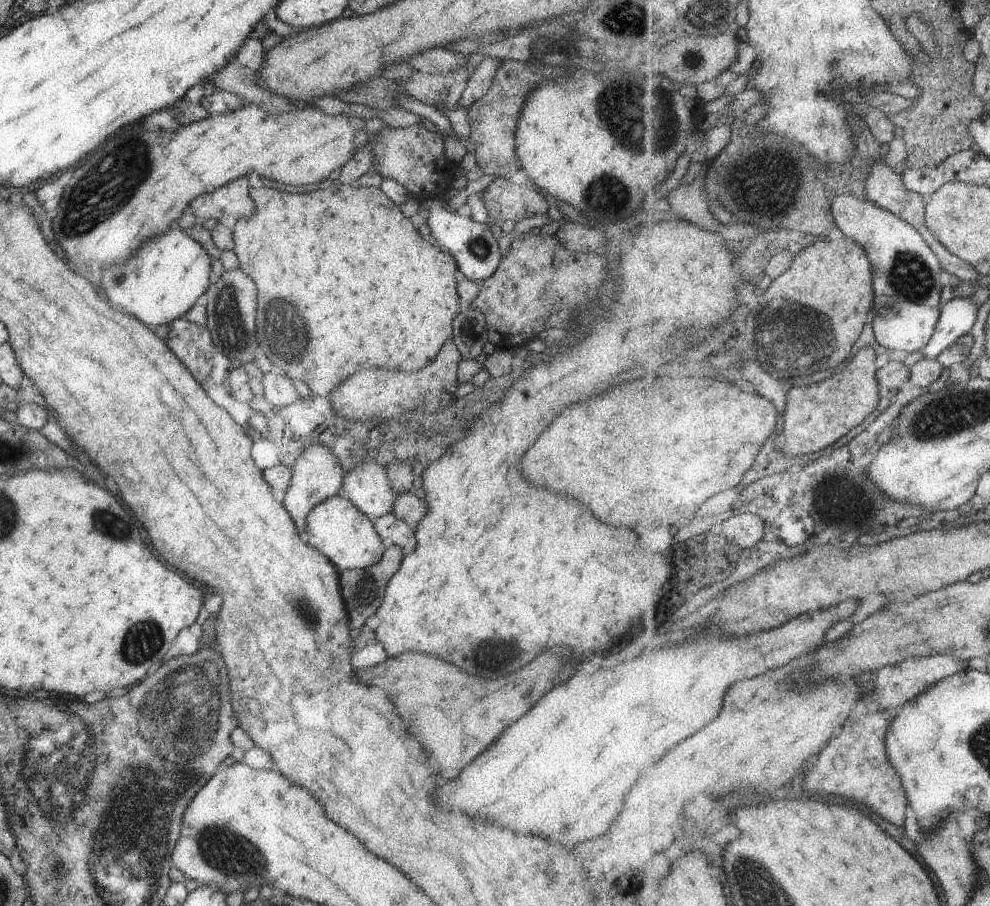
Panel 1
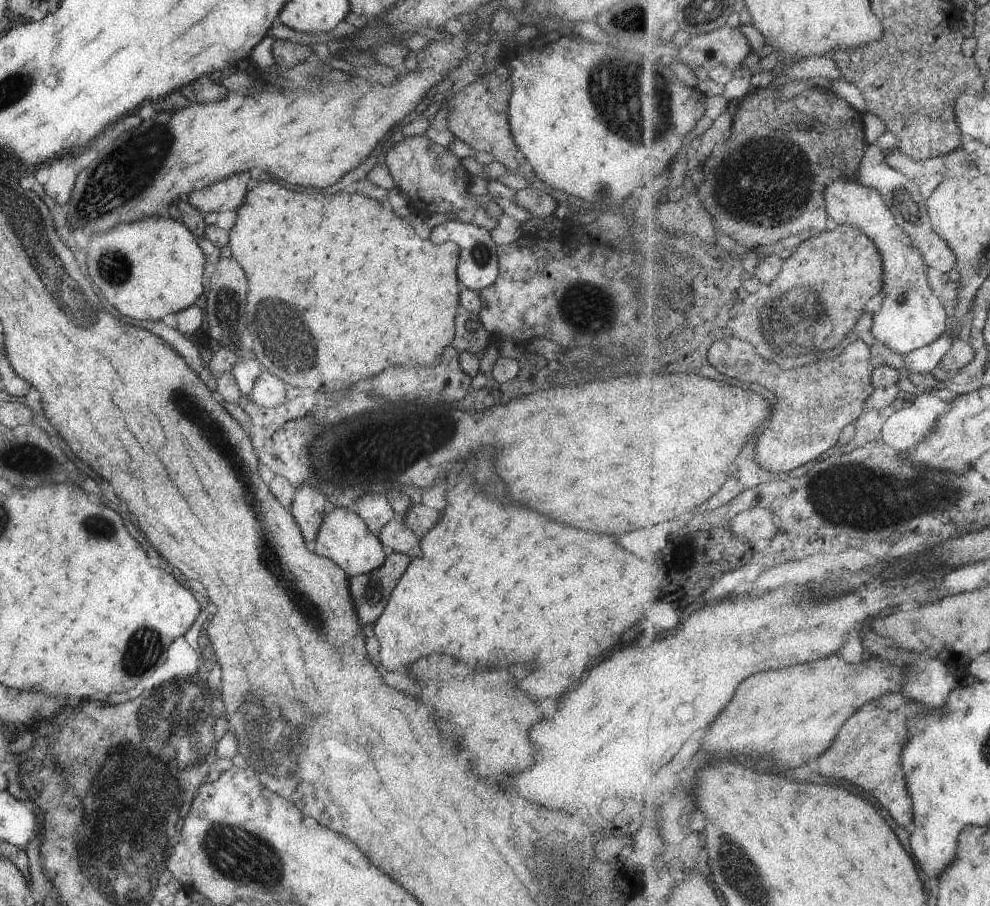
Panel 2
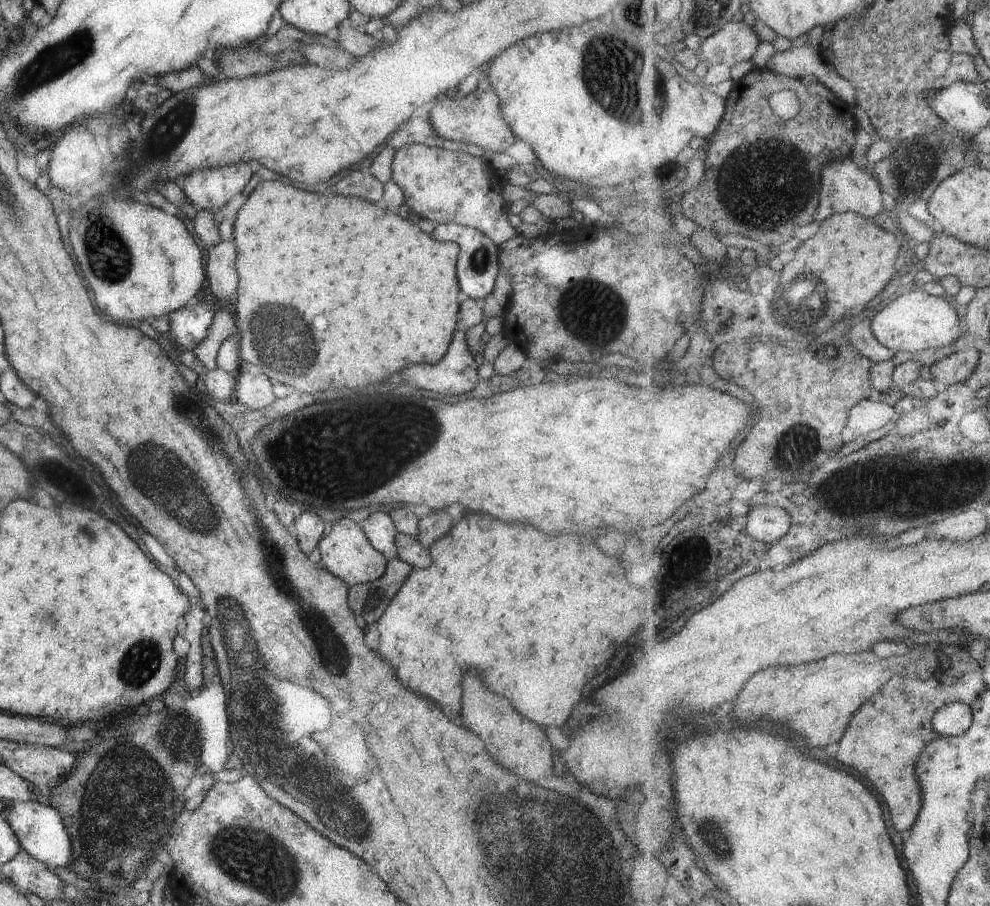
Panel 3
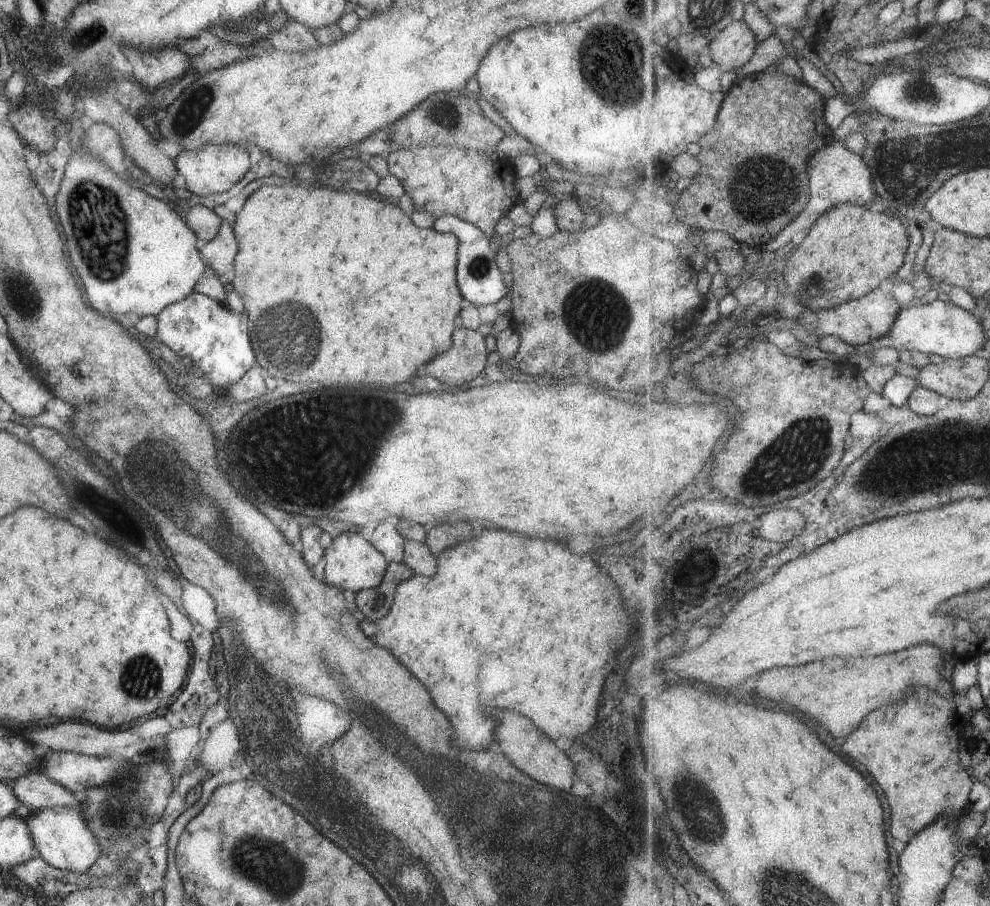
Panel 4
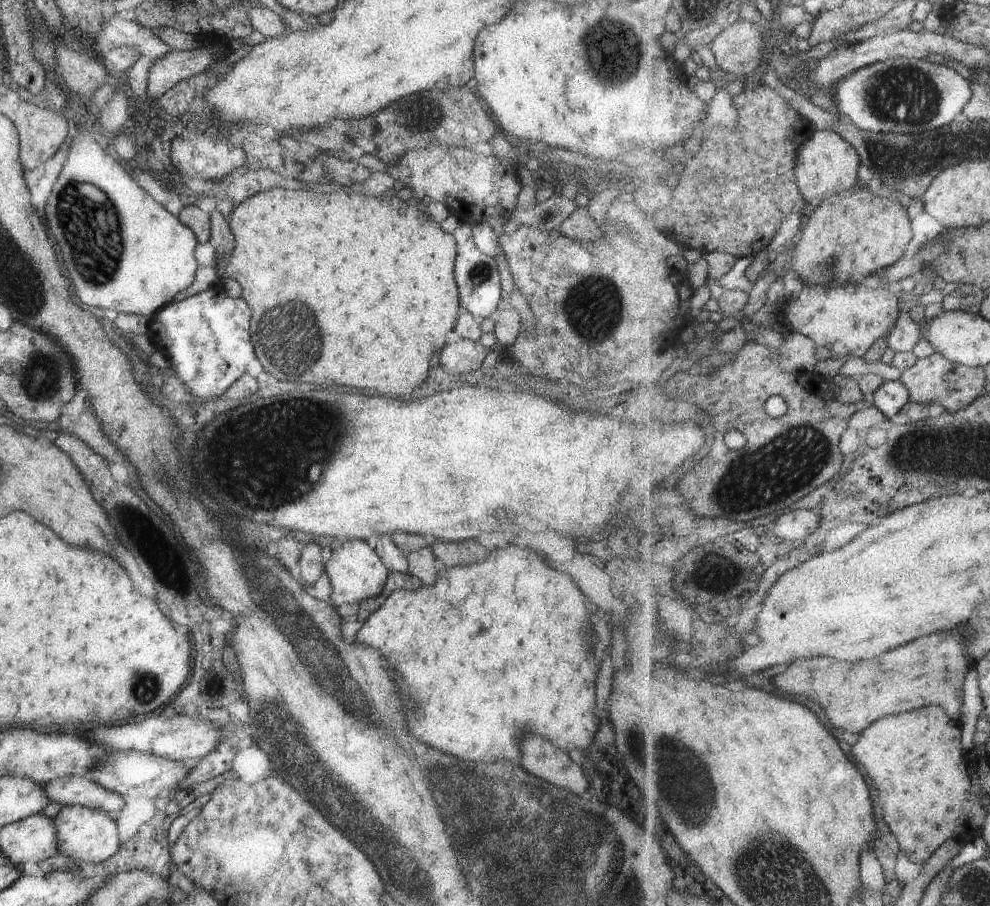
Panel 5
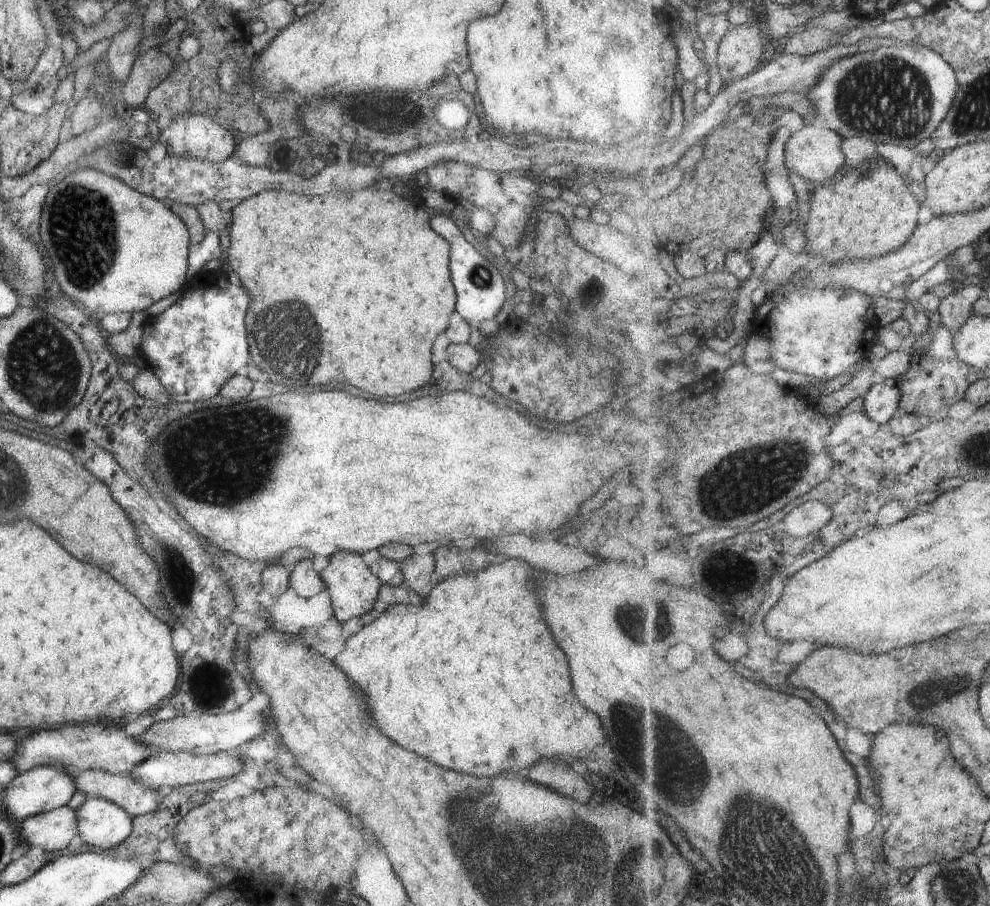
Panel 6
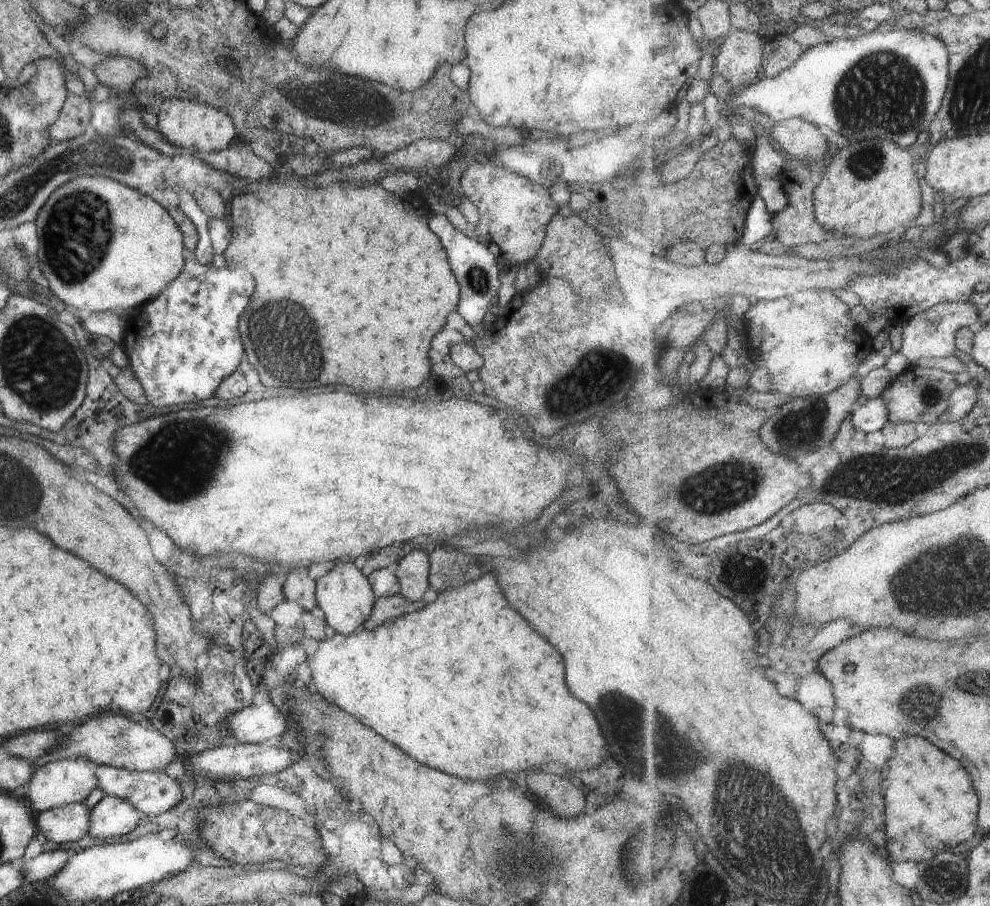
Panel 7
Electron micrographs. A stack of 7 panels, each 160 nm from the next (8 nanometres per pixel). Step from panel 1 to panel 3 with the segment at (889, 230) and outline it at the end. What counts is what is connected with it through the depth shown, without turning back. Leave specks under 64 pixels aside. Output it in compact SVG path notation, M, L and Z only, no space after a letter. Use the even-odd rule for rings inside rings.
M837 158L822 170L822 192L820 199L819 216L817 220L827 220L840 212L860 214L867 219L875 218L884 211L883 188L877 178L869 172L859 168L851 158ZM909 291L885 305L870 320L870 325L877 340L896 353L943 348L957 343L957 338L963 335L960 316L953 306L951 297L938 297L925 291Z

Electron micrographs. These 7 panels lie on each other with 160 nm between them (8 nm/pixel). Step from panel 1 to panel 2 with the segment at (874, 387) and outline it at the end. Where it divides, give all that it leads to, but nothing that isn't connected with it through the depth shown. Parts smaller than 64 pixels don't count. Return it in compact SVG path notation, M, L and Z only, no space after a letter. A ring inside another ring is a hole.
M725 337L714 342L708 359L721 374L744 383L768 388L775 396L773 422L759 436L756 459L759 466L774 473L786 473L813 462L837 444L845 426L859 420L874 391L871 349L865 342L850 343L833 360L817 362L799 370L781 370L757 351L753 343L741 337Z

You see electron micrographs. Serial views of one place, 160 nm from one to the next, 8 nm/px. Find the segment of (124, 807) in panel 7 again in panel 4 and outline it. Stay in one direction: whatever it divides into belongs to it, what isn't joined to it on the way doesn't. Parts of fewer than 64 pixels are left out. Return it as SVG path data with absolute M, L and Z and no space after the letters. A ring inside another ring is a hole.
M47 807L31 811L23 820L31 835L35 855L53 868L83 873L101 855L94 834L76 811L67 807Z

